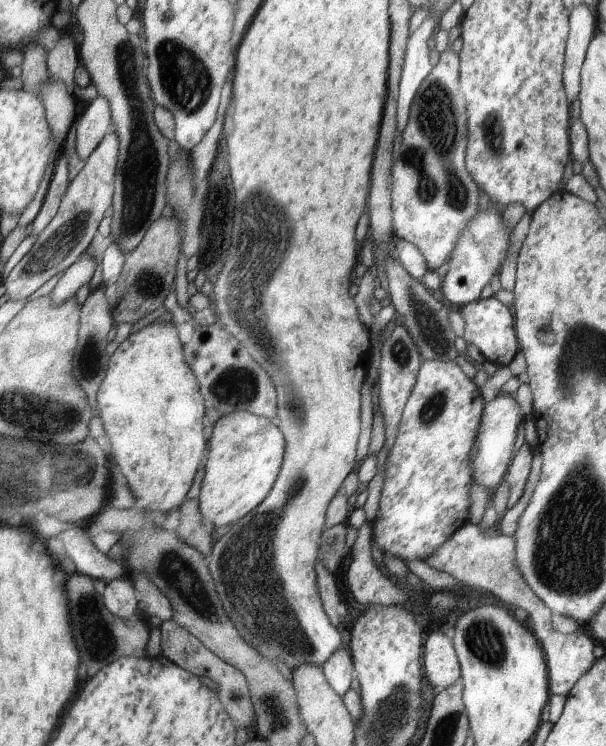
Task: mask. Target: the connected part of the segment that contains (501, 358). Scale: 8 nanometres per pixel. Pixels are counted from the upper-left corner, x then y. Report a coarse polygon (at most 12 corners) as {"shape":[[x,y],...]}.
{"shape":[[481,297],[461,307],[464,340],[497,366],[518,354],[512,312]]}

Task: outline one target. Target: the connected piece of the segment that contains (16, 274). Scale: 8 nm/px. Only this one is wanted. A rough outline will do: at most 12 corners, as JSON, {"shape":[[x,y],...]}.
{"shape":[[106,133],[56,216],[3,280],[29,300],[86,252],[114,204],[119,134]]}

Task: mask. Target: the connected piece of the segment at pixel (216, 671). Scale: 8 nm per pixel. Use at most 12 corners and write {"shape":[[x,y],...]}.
{"shape":[[173,619],[163,621],[162,654],[218,684],[236,728],[255,710],[247,678]]}

